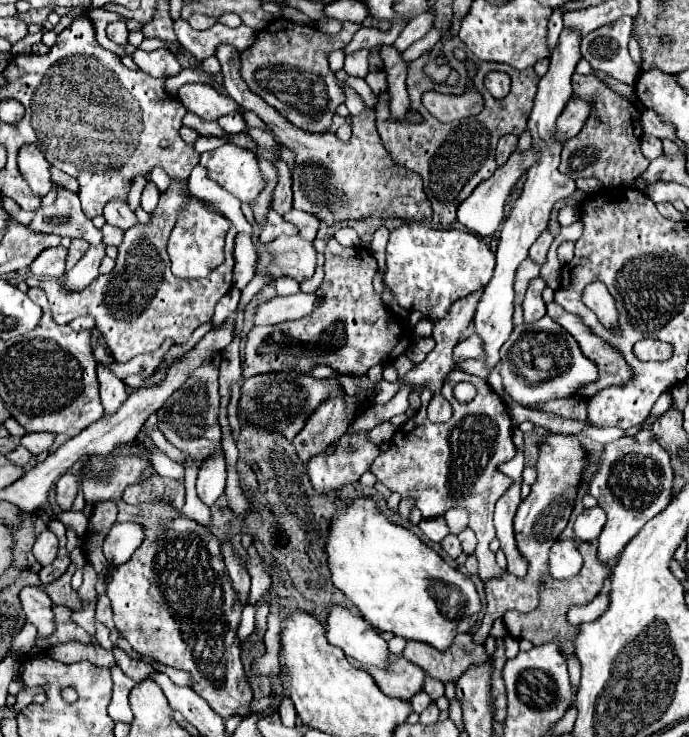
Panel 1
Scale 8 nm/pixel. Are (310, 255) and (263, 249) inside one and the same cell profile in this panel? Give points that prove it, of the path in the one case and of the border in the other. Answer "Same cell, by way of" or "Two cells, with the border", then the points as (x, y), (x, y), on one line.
Same cell, by way of (288, 246)

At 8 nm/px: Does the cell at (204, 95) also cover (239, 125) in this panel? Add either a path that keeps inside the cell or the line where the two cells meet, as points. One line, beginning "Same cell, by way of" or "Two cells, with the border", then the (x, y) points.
Two cells, with the border (217, 121), (221, 119), (222, 116), (230, 115), (234, 112), (242, 113)

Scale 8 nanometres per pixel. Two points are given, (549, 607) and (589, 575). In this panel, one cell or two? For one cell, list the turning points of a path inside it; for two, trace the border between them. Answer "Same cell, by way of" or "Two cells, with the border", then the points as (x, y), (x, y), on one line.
Same cell, by way of (575, 583)

